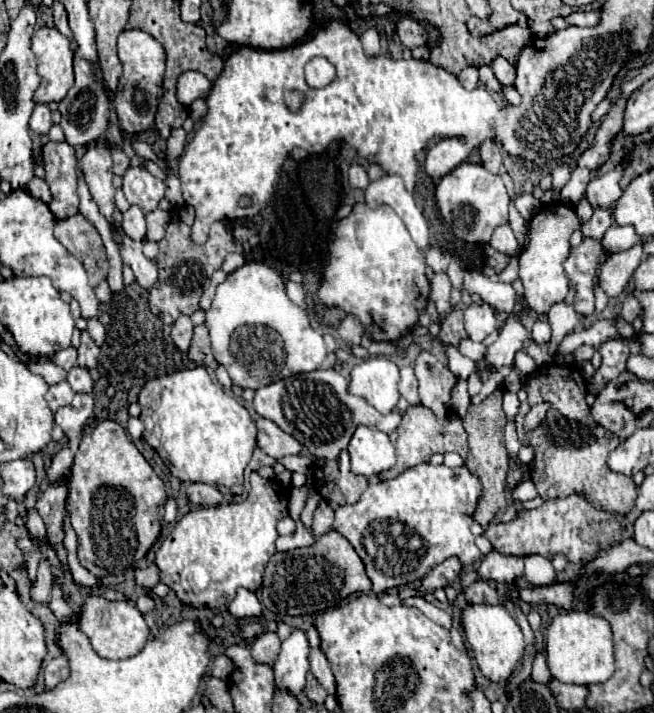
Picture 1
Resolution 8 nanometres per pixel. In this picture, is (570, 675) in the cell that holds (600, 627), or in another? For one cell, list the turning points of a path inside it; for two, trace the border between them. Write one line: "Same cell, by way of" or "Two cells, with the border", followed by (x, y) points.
Same cell, by way of (575, 660)

